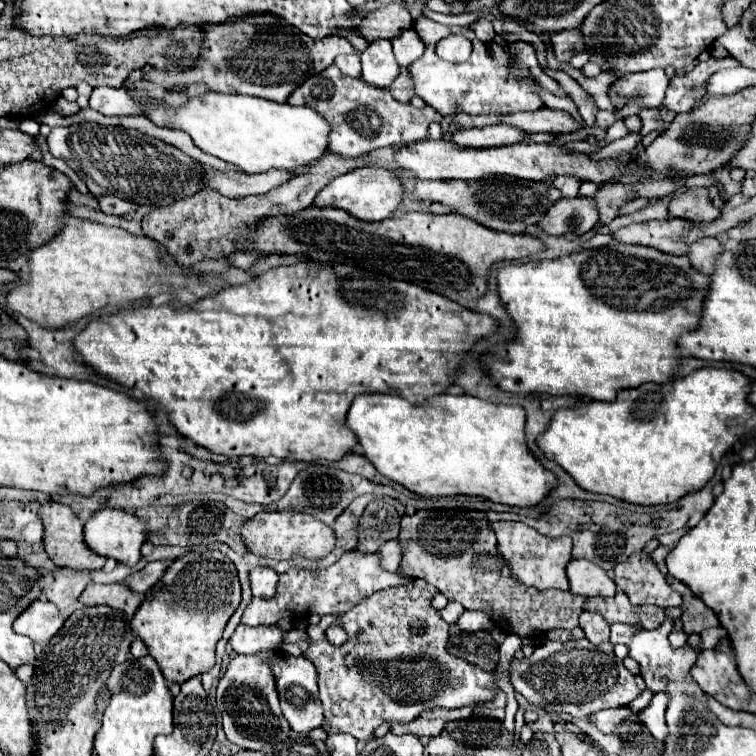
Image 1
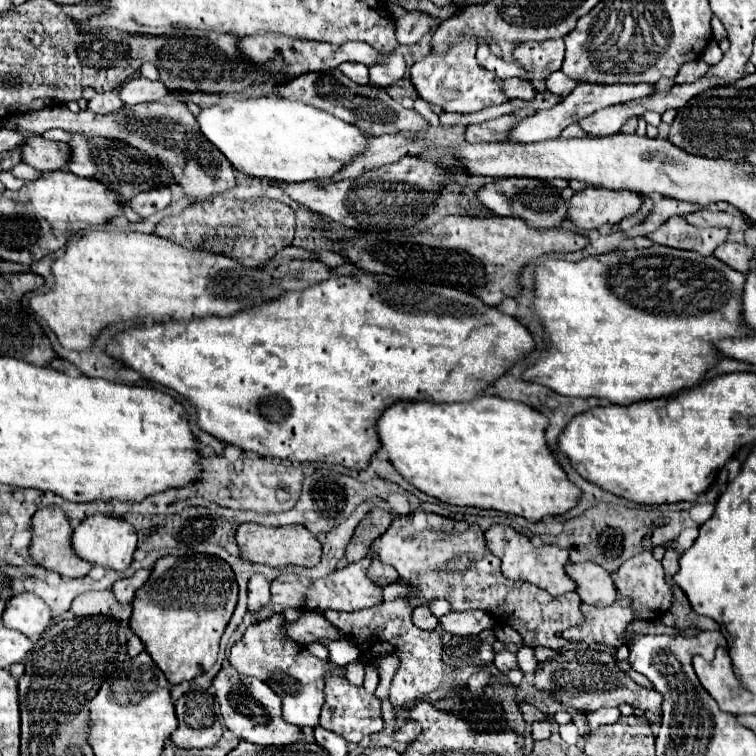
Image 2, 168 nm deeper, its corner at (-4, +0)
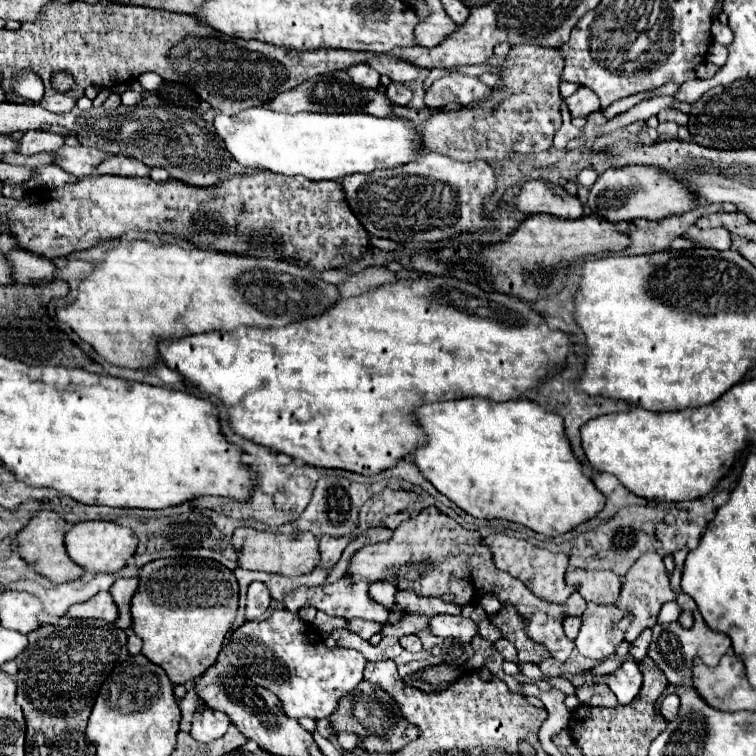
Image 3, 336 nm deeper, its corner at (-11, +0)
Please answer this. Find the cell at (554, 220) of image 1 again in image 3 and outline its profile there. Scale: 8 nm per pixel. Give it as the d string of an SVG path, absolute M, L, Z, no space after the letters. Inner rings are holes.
M650 166L608 168L598 176L594 186L590 188L590 196L586 204L596 216L602 216L604 220L614 224L632 222L636 218L660 220L672 214L688 212L690 208L698 206L692 192L684 188L684 184L672 180L672 176L668 176L666 172L660 172L658 168L650 168Z

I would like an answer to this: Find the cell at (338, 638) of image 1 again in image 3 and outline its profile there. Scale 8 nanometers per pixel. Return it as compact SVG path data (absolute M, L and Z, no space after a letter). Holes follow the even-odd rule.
M344 576L342 580L334 584L322 584L322 586L300 586L288 594L284 594L284 608L290 612L298 612L304 606L314 606L316 610L322 610L330 616L340 616L346 620L352 618L364 618L364 620L374 620L380 624L386 624L390 620L390 610L382 608L382 604L376 604L368 596L368 582L366 580L356 580L352 582L352 576Z

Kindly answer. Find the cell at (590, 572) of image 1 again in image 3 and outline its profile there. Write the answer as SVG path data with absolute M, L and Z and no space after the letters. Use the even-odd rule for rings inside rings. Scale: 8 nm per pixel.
M568 570L566 582L576 584L576 590L594 604L616 604L622 582L610 570Z

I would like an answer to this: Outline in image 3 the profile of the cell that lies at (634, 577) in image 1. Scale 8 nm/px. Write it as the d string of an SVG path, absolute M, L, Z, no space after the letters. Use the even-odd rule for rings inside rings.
M648 552L644 556L640 556L640 560L636 560L636 564L628 570L628 574L624 576L624 584L622 584L622 592L620 592L620 600L618 600L618 608L622 610L628 610L630 616L632 616L632 622L630 622L630 628L626 628L626 640L628 642L634 642L640 632L644 628L652 628L656 624L656 618L658 618L658 612L660 608L674 600L676 594L672 592L670 588L670 580L668 580L668 572L664 568L664 562L662 558L656 554L656 552Z

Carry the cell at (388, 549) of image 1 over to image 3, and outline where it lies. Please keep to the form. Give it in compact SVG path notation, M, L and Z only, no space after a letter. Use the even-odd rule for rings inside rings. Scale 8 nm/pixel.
M378 580L378 582L372 582L370 584L370 596L372 600L384 604L386 608L390 608L394 604L394 596L396 596L396 586L392 582L384 582L384 580Z

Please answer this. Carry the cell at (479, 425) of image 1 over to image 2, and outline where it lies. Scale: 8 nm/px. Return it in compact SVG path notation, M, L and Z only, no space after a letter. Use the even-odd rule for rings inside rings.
M479 396L471 402L397 402L383 412L377 422L383 448L389 452L397 472L427 496L445 504L473 506L483 510L499 510L539 522L545 516L559 516L577 506L581 490L569 482L561 464L553 456L545 440L549 420L531 406L499 396Z

